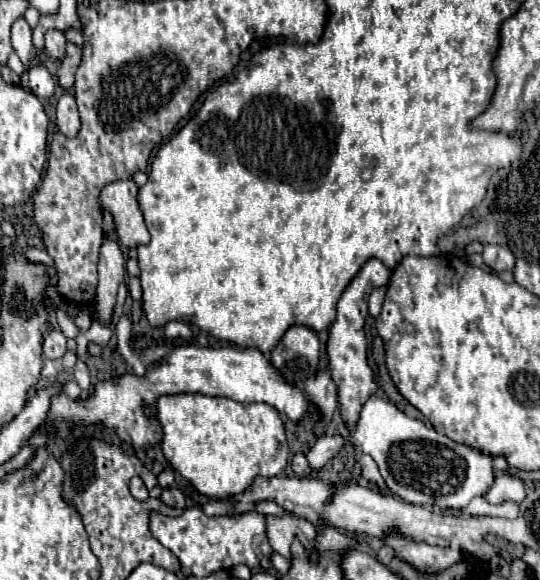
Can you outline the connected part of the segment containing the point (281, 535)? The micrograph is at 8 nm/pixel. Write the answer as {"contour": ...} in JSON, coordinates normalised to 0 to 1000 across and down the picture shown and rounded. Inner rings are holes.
{"contour":[[[539,884],[524,888],[491,888],[494,898],[494,929],[506,950],[520,953],[528,964],[539,964],[539,936],[550,926],[569,947],[580,947],[583,909],[580,902],[546,891]]]}

